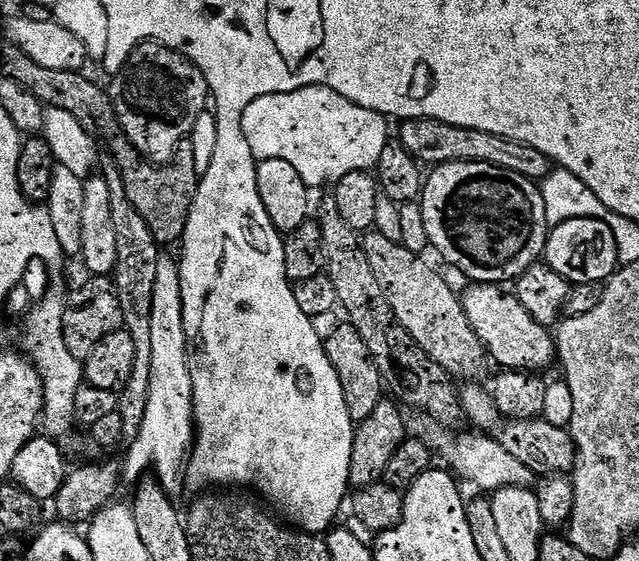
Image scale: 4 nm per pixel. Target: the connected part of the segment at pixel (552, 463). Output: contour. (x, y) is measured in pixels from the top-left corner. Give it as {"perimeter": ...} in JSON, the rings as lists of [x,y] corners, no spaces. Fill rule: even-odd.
{"perimeter":[[[468,382],[463,385],[459,389],[460,396],[460,407],[463,408],[464,414],[467,420],[467,423],[471,425],[473,429],[479,430],[481,433],[490,434],[492,439],[498,441],[498,443],[502,446],[502,450],[506,450],[509,454],[514,454],[514,458],[518,458],[518,462],[522,462],[523,464],[531,465],[533,463],[532,460],[537,460],[538,463],[541,464],[542,467],[545,468],[545,473],[548,474],[568,474],[571,473],[572,469],[576,466],[576,443],[572,440],[572,434],[568,431],[567,428],[559,428],[558,426],[554,426],[549,420],[543,418],[533,418],[531,420],[514,420],[511,418],[505,418],[500,415],[500,411],[496,409],[496,404],[492,401],[492,393],[489,391],[487,387],[479,388],[481,385],[476,382]]]}

